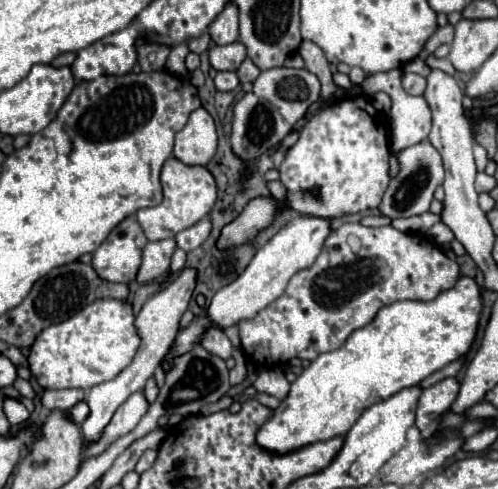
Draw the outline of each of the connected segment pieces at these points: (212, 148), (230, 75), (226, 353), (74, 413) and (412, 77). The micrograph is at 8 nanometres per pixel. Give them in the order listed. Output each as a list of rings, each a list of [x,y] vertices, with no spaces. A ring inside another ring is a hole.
[[[199,107],[189,115],[187,125],[175,135],[173,155],[185,165],[205,167],[217,151],[217,129],[213,117]]]
[[[223,71],[223,73],[217,73],[215,77],[217,91],[233,91],[237,85],[239,85],[239,79],[237,79],[237,73],[233,71]]]
[[[209,329],[201,341],[201,345],[215,357],[221,357],[221,359],[229,359],[231,353],[233,353],[233,347],[231,347],[231,341],[227,339],[227,335],[219,329]]]
[[[79,401],[79,403],[75,403],[75,405],[67,411],[67,415],[69,415],[69,419],[71,419],[73,423],[81,425],[81,423],[89,417],[89,407],[87,407],[85,401]]]
[[[405,73],[403,75],[403,89],[411,95],[423,95],[425,91],[425,79],[417,73]]]

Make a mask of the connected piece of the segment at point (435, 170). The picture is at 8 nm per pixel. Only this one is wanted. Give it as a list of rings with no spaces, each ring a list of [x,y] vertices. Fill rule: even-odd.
[[[417,143],[413,147],[407,147],[401,151],[399,165],[401,171],[395,179],[391,179],[379,211],[385,217],[413,217],[419,213],[429,211],[429,203],[433,201],[433,191],[437,185],[443,183],[443,165],[441,165],[441,155],[437,155],[437,149],[431,143]]]

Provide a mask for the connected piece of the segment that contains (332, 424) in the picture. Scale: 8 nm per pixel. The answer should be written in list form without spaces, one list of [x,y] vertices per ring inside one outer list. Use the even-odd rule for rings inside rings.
[[[461,277],[453,289],[441,293],[433,301],[397,301],[383,307],[373,323],[353,331],[341,349],[319,355],[307,369],[303,369],[303,373],[291,383],[289,395],[273,411],[271,419],[267,419],[257,431],[257,445],[269,453],[287,455],[309,443],[319,443],[337,435],[345,435],[367,407],[395,395],[405,387],[421,383],[431,373],[465,355],[475,339],[479,313],[481,293],[477,283],[469,277]]]

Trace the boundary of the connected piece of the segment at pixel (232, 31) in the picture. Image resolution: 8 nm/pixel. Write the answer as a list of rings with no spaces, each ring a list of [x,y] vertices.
[[[229,1],[217,19],[209,25],[209,35],[217,45],[235,43],[239,37],[239,9]]]

